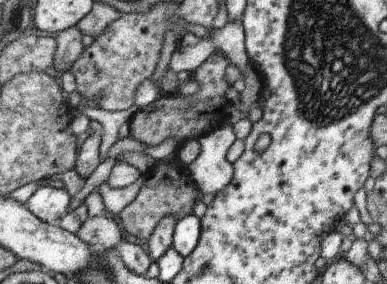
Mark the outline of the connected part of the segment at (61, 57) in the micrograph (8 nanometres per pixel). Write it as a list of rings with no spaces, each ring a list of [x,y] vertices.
[[[77,25],[70,26],[61,32],[53,35],[56,42],[55,54],[53,56],[53,66],[51,72],[59,75],[69,70],[71,63],[78,58],[82,51],[82,32]]]

